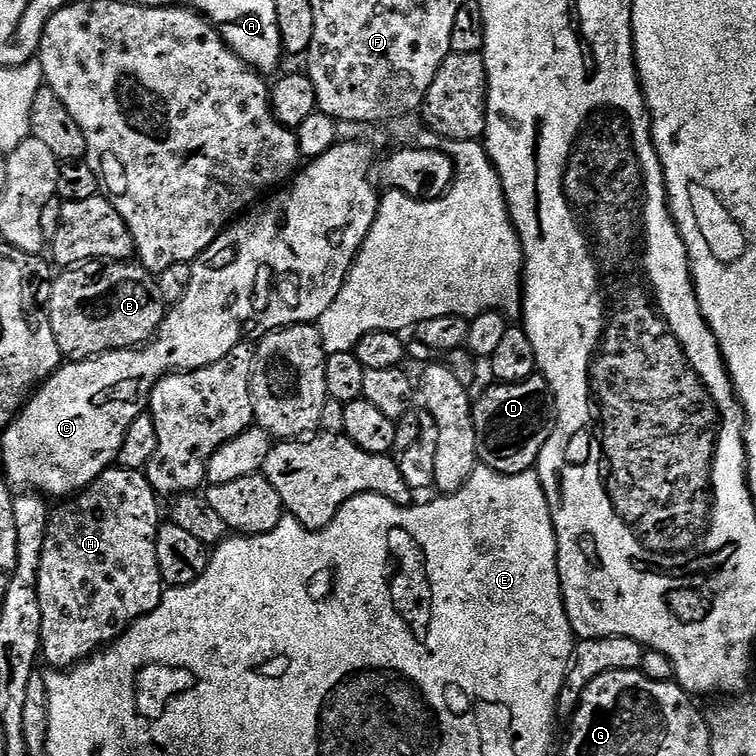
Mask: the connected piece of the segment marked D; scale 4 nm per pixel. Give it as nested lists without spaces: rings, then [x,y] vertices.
[[[539,374],[517,384],[496,382],[491,386],[493,388],[486,389],[480,397],[477,395],[472,405],[478,438],[476,455],[479,463],[490,470],[507,476],[522,474],[535,465],[556,422],[556,400],[552,397],[552,388]]]

